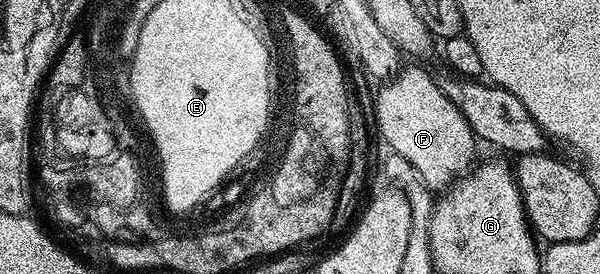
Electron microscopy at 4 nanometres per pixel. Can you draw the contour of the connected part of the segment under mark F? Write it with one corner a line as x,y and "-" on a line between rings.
405,66
375,96
374,118
378,121
383,140
390,145
389,149
404,156
404,160
416,168
419,179
427,187
442,192
451,185
452,179
459,173
457,170
469,160
476,135
460,108
448,100
439,79
434,79
428,71
418,66

